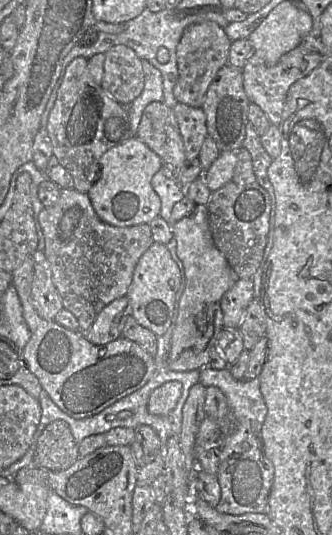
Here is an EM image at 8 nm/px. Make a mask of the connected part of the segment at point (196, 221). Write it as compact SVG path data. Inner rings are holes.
M196 205L191 215L172 223L172 233L177 242L177 256L183 263L186 285L171 336L168 366L174 371L201 369L208 366L210 352L223 328L221 297L239 277L213 242L206 205Z

